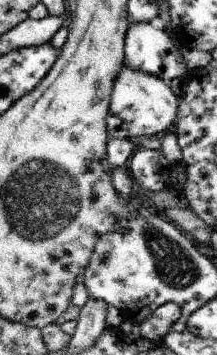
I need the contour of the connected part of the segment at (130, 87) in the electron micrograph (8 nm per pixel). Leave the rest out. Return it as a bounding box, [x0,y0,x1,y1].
[107,62,180,143]

